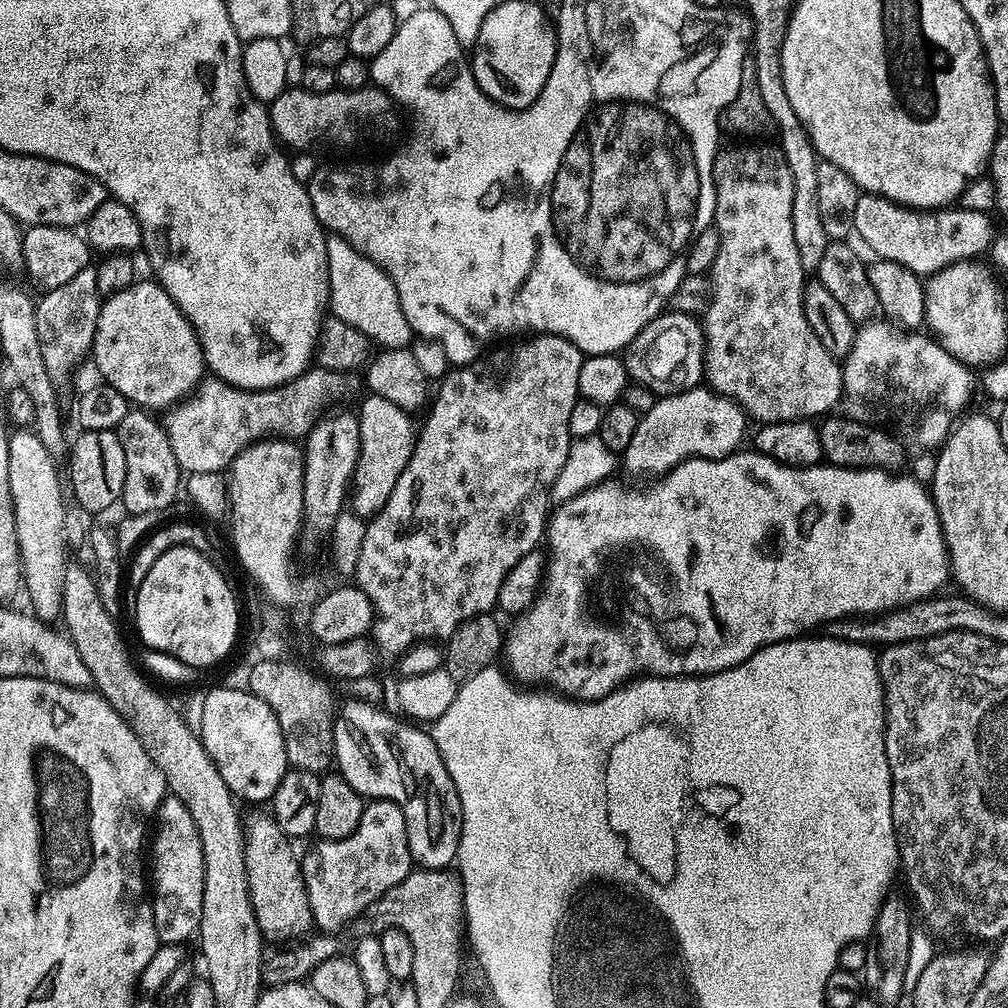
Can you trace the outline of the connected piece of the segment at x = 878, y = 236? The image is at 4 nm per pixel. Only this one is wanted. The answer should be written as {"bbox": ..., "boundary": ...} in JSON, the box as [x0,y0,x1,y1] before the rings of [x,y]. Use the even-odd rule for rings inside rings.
{"bbox":[853,193,996,276],"boundary":[[[861,193],[854,208],[853,231],[879,259],[894,261],[919,276],[929,276],[954,261],[973,259],[991,247],[996,230],[991,215],[959,206],[914,209],[876,193]]]}

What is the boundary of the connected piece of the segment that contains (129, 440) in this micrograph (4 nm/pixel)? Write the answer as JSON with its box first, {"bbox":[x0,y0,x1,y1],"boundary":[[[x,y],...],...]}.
{"bbox":[114,410,182,514],"boundary":[[[129,410],[129,412],[126,414],[126,418],[122,418],[120,425],[114,429],[117,438],[119,438],[122,442],[122,454],[126,454],[126,486],[124,487],[124,495],[122,497],[122,508],[125,508],[123,511],[128,514],[145,514],[146,511],[162,511],[167,513],[171,504],[175,502],[176,495],[178,495],[179,492],[181,495],[182,492],[182,473],[180,471],[180,467],[178,466],[178,462],[174,458],[174,450],[170,450],[170,438],[164,432],[163,423],[161,423],[157,417],[155,420],[155,418],[152,416],[155,415],[149,414],[144,410]]]}

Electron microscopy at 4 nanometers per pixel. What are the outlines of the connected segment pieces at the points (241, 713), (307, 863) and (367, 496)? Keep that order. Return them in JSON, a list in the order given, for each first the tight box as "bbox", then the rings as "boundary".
[{"bbox":[198,686,290,806],"boundary":[[[223,686],[210,689],[200,708],[198,735],[218,774],[222,774],[222,782],[226,782],[237,801],[249,800],[252,806],[263,805],[260,804],[263,800],[264,803],[271,801],[290,765],[282,726],[278,726],[274,710],[270,710],[262,698],[246,689],[230,690]]]},{"bbox":[302,799,414,933],"boundary":[[[369,799],[365,803],[364,813],[358,822],[358,830],[354,830],[354,834],[341,840],[317,839],[316,845],[308,853],[303,853],[302,867],[306,894],[310,898],[310,910],[315,927],[320,928],[321,933],[340,932],[351,920],[359,921],[375,900],[380,900],[414,870],[414,861],[406,838],[404,811],[393,800],[372,799],[376,800]]]},{"bbox":[350,393,416,518],"boundary":[[[373,393],[367,397],[356,416],[359,422],[359,458],[355,464],[355,474],[350,481],[350,508],[355,515],[371,518],[386,504],[402,470],[406,468],[407,462],[413,456],[416,426],[411,422],[411,415],[402,410],[400,406],[396,406],[386,398]]]}]

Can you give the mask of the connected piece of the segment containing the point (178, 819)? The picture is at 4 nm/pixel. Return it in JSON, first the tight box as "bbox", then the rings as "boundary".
{"bbox":[150,794,202,944],"boundary":[[[171,794],[165,795],[160,804],[160,811],[154,817],[154,832],[155,828],[156,837],[150,840],[150,899],[154,930],[161,944],[184,944],[199,933],[202,922],[202,842],[198,838],[198,826],[194,826],[194,818],[190,818],[190,810]]]}

